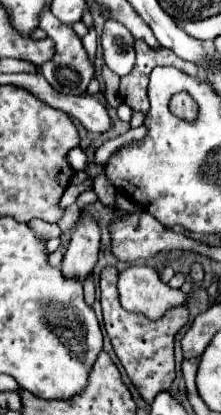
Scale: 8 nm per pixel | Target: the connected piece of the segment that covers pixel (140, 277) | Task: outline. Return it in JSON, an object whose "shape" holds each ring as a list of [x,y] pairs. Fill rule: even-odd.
{"shape":[[[128,267],[122,271],[118,275],[118,293],[120,303],[128,311],[146,313],[148,319],[158,319],[166,309],[186,303],[186,295],[162,283],[150,267]]]}

